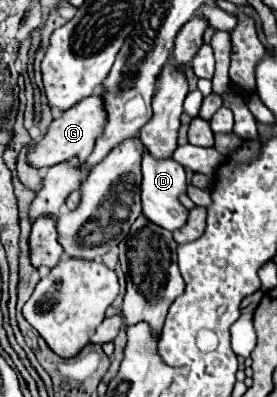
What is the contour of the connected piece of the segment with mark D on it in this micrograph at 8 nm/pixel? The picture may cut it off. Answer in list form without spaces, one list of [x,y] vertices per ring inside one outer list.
[[[149,150],[143,152],[143,162],[141,162],[141,172],[143,172],[143,182],[141,182],[141,200],[143,200],[143,214],[167,228],[167,230],[177,230],[177,228],[183,228],[187,224],[187,218],[189,218],[189,210],[179,202],[179,196],[187,192],[187,174],[185,174],[185,168],[175,162],[171,156],[165,158],[165,160],[157,160],[151,156]]]

